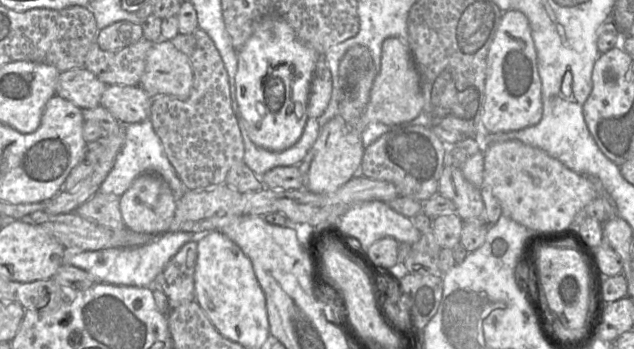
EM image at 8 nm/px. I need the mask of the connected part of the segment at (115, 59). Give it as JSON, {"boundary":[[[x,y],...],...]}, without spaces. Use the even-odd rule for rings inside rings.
{"boundary":[[[142,38],[118,51],[104,51],[97,42],[91,45],[84,68],[106,85],[140,86],[147,54],[153,42]]]}

